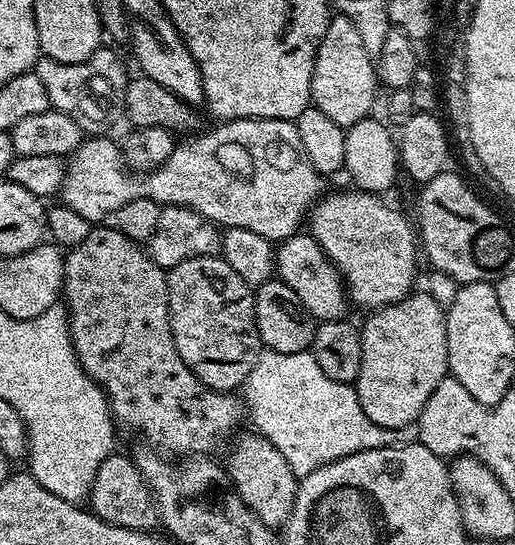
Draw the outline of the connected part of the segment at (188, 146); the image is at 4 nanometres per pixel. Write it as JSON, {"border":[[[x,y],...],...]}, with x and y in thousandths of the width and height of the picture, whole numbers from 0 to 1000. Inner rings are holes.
{"border":[[[470,215],[419,231],[419,237],[410,237],[388,251],[371,248],[350,257],[322,295],[293,316],[272,316],[268,321],[256,321],[243,308],[239,275],[214,259],[214,250],[171,250],[128,297],[118,349],[120,374],[132,376],[179,409],[200,409],[219,387],[227,387],[227,380],[243,380],[243,372],[258,372],[258,365],[297,365],[313,380],[367,380],[398,394],[425,417],[476,417],[491,424],[491,431],[507,431],[530,446],[551,442],[555,435],[583,426],[586,413],[581,411],[598,404],[606,376],[629,360],[631,325],[616,316],[608,299],[600,299],[600,284],[592,284],[592,270],[584,262],[584,248],[577,248],[571,220]]]}

